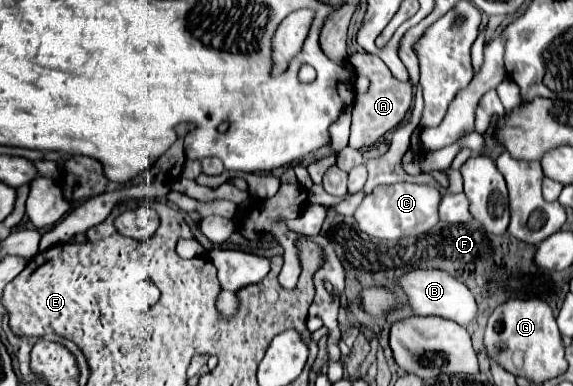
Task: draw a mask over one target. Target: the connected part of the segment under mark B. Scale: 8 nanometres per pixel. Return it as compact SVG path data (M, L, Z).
M415 269L415 271L401 275L397 279L397 283L403 289L403 293L407 297L407 305L411 307L411 311L415 315L437 315L437 317L451 319L459 325L467 325L477 313L477 303L475 303L473 293L463 283L453 279L447 271Z

